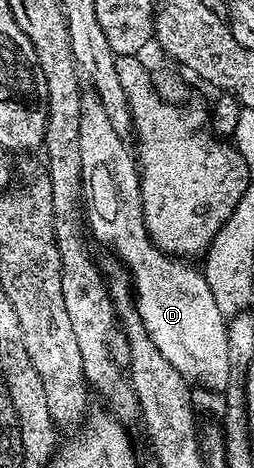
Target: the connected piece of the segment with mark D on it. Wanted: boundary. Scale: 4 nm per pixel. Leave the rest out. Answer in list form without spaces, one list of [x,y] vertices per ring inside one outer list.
[[[95,92],[85,93],[82,97],[82,124],[78,128],[78,148],[82,152],[82,198],[86,203],[86,224],[90,229],[90,234],[97,238],[104,246],[109,246],[111,253],[119,258],[125,266],[128,267],[128,273],[132,276],[132,284],[134,287],[134,301],[136,310],[140,313],[142,324],[146,328],[146,332],[150,336],[150,340],[154,340],[154,348],[158,348],[158,352],[162,352],[162,356],[166,356],[166,360],[170,360],[170,364],[174,364],[174,368],[178,368],[178,372],[182,372],[182,376],[193,387],[201,386],[204,390],[216,390],[223,392],[229,383],[229,345],[227,343],[228,323],[226,315],[222,312],[222,308],[218,308],[218,303],[214,301],[214,292],[210,292],[210,284],[206,284],[203,269],[192,267],[191,261],[185,260],[179,256],[173,256],[156,247],[155,242],[148,234],[148,229],[144,223],[144,213],[142,212],[142,192],[140,191],[140,168],[138,158],[135,153],[128,151],[125,135],[120,134],[114,128],[114,124],[110,124],[110,116],[106,114],[106,108],[102,104],[102,100]]]

